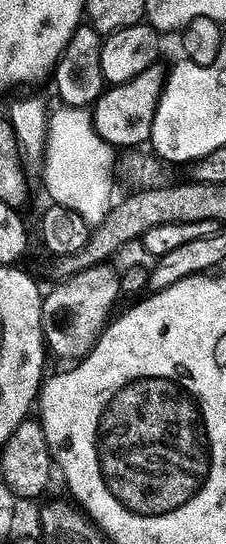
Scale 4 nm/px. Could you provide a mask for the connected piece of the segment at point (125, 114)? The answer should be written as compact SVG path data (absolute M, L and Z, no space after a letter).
M160 64L152 65L143 75L131 79L131 83L106 88L105 94L92 106L94 129L114 150L137 149L150 144L155 111L167 80L166 70L161 68Z

